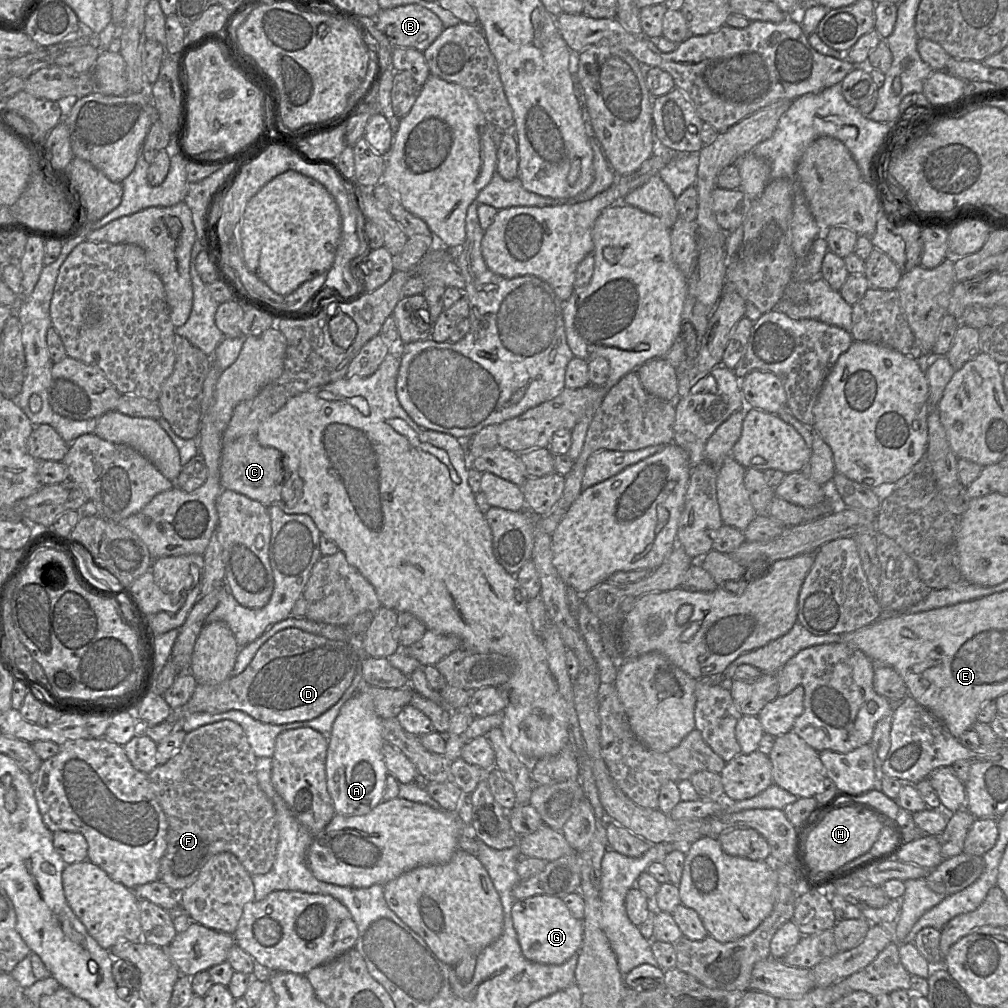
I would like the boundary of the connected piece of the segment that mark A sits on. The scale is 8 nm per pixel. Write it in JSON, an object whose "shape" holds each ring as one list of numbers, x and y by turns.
{"shape":[[358,692,341,707,335,719,326,758,327,789,335,812,346,816,369,813,383,801,388,770,383,747,382,718,374,709,371,697]]}

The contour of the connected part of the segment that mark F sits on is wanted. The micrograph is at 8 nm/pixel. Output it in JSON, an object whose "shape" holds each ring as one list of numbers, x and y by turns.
{"shape":[[221,720,188,732,172,757,148,774,168,822,167,848,160,861,159,880,174,892,181,893,191,885,207,861,222,852,235,855,250,875,271,870,279,838,277,814,272,800,260,788,256,758,242,727,231,720]]}

